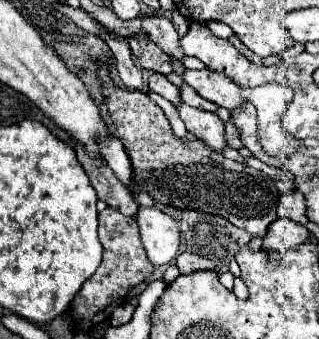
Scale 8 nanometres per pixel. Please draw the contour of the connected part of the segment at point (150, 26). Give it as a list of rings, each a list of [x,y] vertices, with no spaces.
[[[143,16],[141,18],[141,24],[143,24],[143,30],[149,32],[149,36],[153,36],[153,42],[163,50],[167,52],[175,62],[181,62],[181,58],[185,56],[181,52],[181,48],[177,48],[177,40],[179,40],[179,34],[173,26],[171,20],[167,20],[165,16]]]

